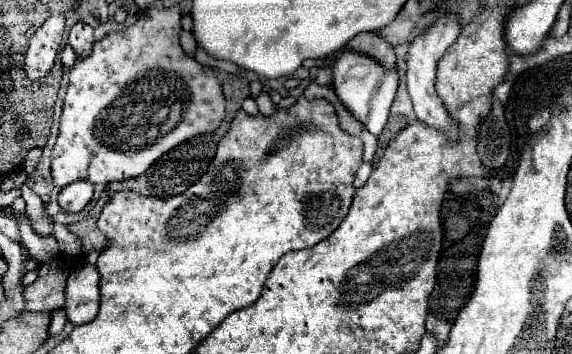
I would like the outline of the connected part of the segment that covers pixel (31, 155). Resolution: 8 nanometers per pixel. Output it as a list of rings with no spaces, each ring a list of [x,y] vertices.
[[[34,148],[27,154],[23,163],[23,168],[28,175],[30,175],[32,171],[34,171],[41,156],[42,156],[41,148]]]

